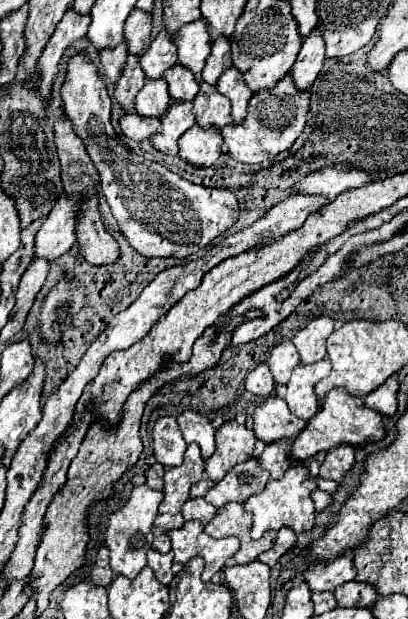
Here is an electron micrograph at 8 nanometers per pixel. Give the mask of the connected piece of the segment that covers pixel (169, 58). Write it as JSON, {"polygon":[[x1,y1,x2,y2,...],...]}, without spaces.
{"polygon":[[162,27,158,37,150,43,148,51,140,57,142,71,144,71,146,79,160,79,162,73,166,69,174,67,176,63,178,63,178,57,176,57,174,41,170,35,166,35,166,29]]}

